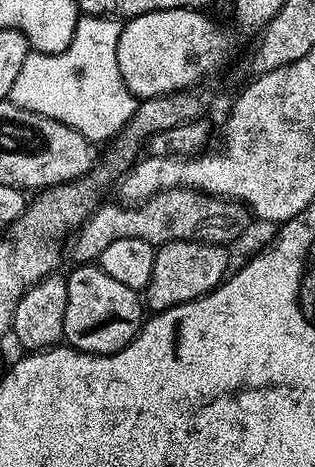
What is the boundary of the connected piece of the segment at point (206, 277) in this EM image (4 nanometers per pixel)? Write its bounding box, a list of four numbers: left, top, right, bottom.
[146,241,229,311]

